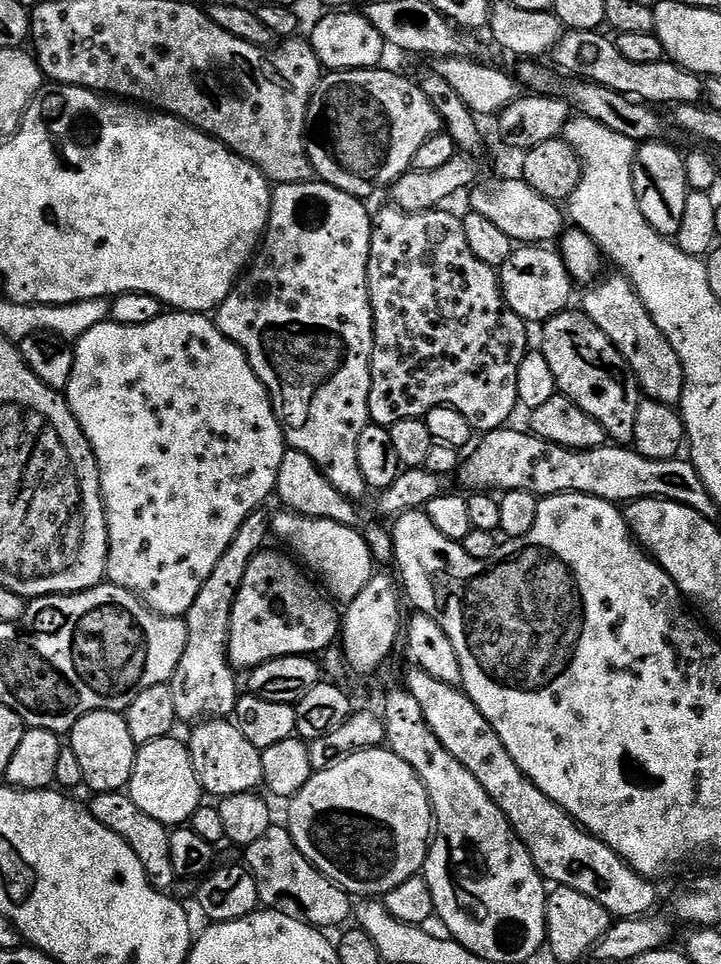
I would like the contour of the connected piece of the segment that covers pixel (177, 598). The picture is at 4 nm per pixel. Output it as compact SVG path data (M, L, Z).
M168 310L154 318L154 322L146 322L146 326L122 326L105 322L94 326L94 330L86 330L86 334L82 334L82 338L74 344L74 366L66 389L66 399L98 462L100 489L108 523L107 579L133 592L160 616L187 617L190 606L194 606L194 598L198 598L198 590L202 590L202 582L214 574L218 558L222 558L230 542L234 542L238 526L242 526L242 522L246 522L246 518L250 518L257 508L267 505L268 496L270 500L275 493L278 466L282 466L286 445L266 386L258 374L254 374L244 351L233 340L223 336L207 315Z

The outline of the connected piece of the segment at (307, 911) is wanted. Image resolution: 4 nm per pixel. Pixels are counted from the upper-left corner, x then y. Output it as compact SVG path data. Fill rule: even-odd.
M273 826L258 838L258 842L247 845L248 861L246 867L252 873L254 882L258 886L258 898L265 909L282 914L290 914L290 918L298 918L313 928L329 930L339 924L347 925L354 912L354 900L343 888L338 887L328 876L323 876L316 867L309 862L298 850L294 838L288 833L287 827Z

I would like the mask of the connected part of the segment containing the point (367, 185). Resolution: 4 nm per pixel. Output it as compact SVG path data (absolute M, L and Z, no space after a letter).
M381 66L379 68L363 68L362 70L354 70L353 72L328 72L321 75L318 86L310 98L308 117L306 118L306 126L304 127L304 145L308 151L308 161L312 164L312 171L323 183L334 186L351 196L369 198L368 196L374 195L379 188L384 188L384 190L391 189L392 183L412 168L412 163L418 154L418 149L422 147L422 142L434 138L442 130L438 110L434 110L430 98L426 98L426 94L420 89L419 83L415 79L413 81L407 80L406 77L399 76L396 72L387 72L386 68Z

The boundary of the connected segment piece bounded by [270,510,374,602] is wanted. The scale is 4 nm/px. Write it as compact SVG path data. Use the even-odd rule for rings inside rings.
M280 510L280 513L272 516L270 532L275 539L277 536L282 543L289 544L293 548L291 551L298 557L299 563L323 585L327 595L337 601L347 602L358 598L366 582L370 582L370 578L374 575L372 551L365 533L356 528L342 526L329 520L300 516L297 512Z

